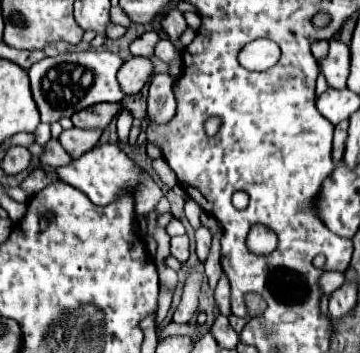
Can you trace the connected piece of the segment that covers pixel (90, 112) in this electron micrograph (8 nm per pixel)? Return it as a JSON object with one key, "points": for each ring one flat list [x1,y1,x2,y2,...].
{"points":[[94,104,86,110,78,110,78,114,72,114,72,122,78,128,106,128,110,120,120,110,120,104]]}

